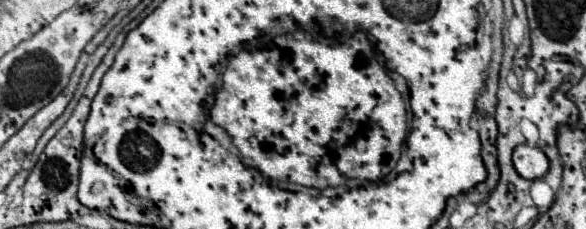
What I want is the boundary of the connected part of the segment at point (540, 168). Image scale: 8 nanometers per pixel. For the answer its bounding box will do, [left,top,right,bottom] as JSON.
[513,144,549,180]

